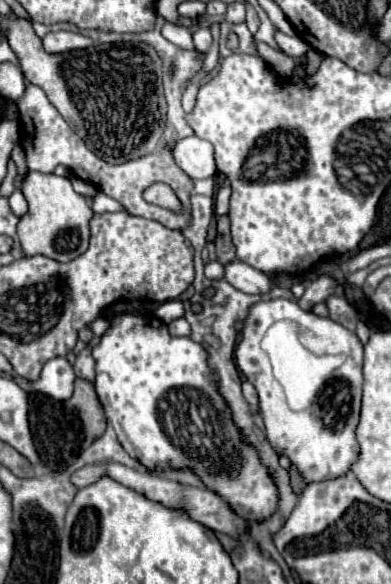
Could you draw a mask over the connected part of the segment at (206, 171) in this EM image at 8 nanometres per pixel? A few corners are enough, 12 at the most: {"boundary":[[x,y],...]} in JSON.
{"boundary":[[192,135],[172,149],[192,179],[216,175],[214,147]]}

